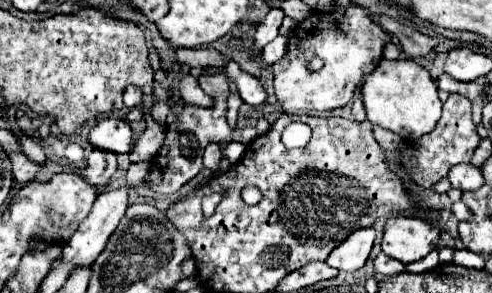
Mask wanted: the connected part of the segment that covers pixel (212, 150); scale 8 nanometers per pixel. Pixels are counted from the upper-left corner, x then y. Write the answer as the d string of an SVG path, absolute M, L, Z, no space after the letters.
M209 143L205 147L205 155L203 155L203 163L207 169L215 171L219 167L219 159L221 159L221 145L219 143Z

